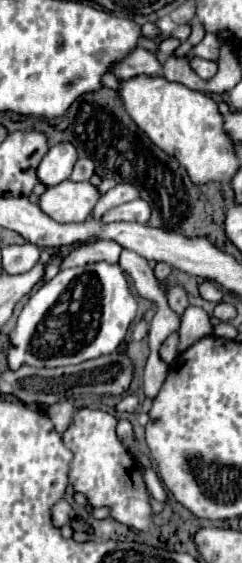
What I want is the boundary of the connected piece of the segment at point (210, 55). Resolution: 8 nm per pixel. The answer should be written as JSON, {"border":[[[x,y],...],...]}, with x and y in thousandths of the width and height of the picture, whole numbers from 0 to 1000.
{"border":[[[860,57],[860,60],[843,64],[843,71],[835,71],[818,82],[802,82],[802,85],[793,85],[793,92],[777,96],[777,103],[822,99],[855,107],[897,108],[905,89],[909,75],[901,75],[901,64],[893,60],[876,60],[876,57]]]}

